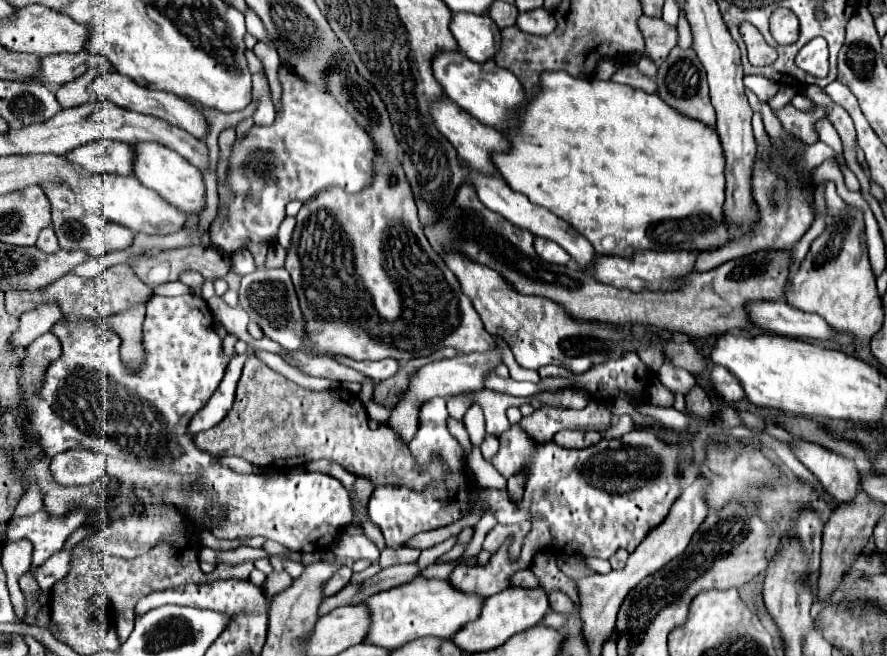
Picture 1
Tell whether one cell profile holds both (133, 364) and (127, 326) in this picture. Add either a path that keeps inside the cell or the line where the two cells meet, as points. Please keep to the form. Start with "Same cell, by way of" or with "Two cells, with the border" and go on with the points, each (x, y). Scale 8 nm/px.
Same cell, by way of (131, 345)

